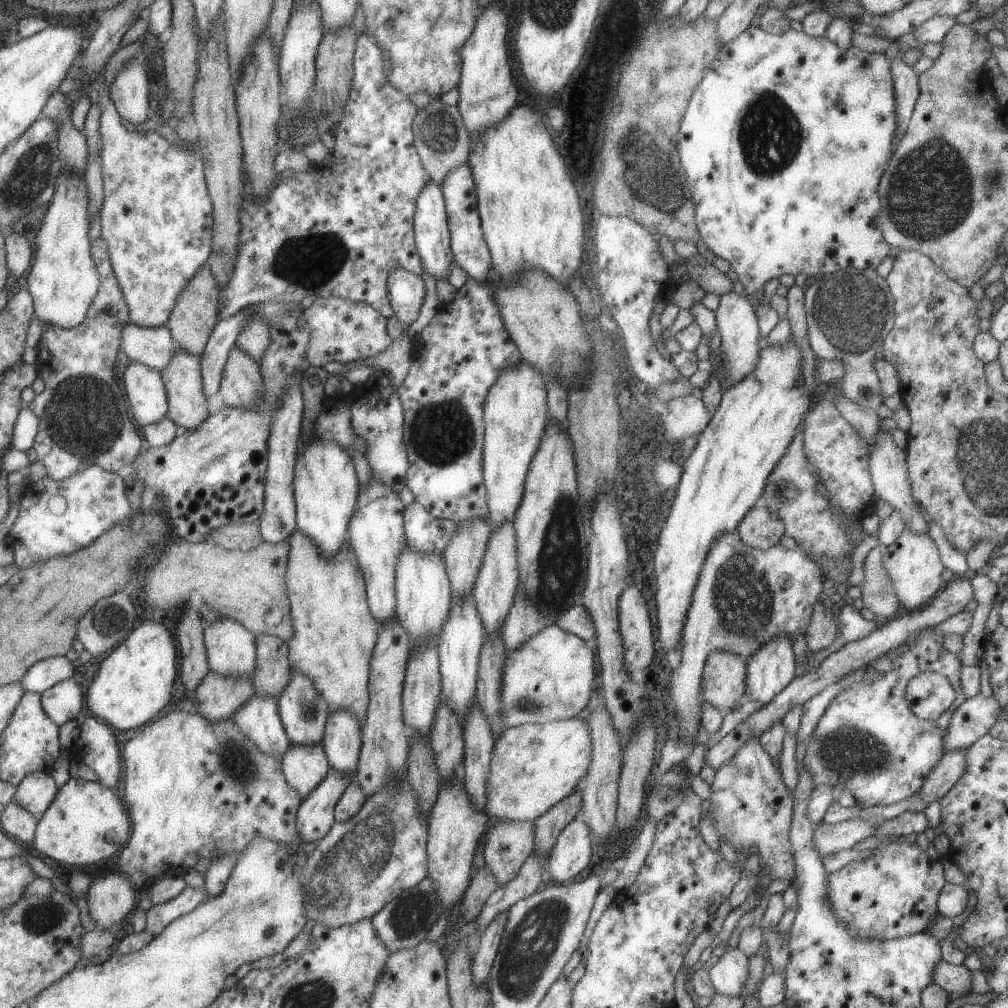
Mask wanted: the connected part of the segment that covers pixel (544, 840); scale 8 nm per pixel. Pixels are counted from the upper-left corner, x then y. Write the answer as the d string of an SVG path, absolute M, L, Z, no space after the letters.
M576 789L569 792L563 800L553 804L547 812L541 814L533 820L533 836L535 838L534 850L541 856L549 856L557 834L569 824L575 813L581 808L581 792Z

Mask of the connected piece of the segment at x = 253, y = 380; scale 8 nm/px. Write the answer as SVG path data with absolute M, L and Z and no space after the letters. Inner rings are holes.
M235 345L229 348L218 388L224 406L255 408L261 400L257 363Z

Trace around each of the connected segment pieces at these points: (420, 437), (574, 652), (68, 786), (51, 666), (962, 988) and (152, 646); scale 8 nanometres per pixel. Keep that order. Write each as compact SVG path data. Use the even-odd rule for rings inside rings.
M467 277L464 284L455 289L451 302L438 304L435 314L422 331L411 338L411 343L410 366L396 390L403 407L402 434L409 463L405 484L414 501L435 518L449 519L453 524L475 516L486 519L489 512L482 478L483 402L499 372L515 368L521 359L503 328L499 308L493 300L493 288Z
M549 625L525 640L517 650L504 655L499 690L499 722L504 729L525 723L545 724L573 718L592 701L592 688L598 681L595 657L581 638Z
M71 777L57 790L53 802L38 818L32 843L37 852L55 862L89 866L122 849L129 840L130 828L126 807L111 788L97 781Z
M64 656L47 657L35 662L20 678L23 690L40 694L62 680L71 679L73 675L73 662Z
M939 960L933 966L935 968L931 972L931 978L937 988L942 988L953 996L959 996L971 990L971 971L965 965L952 965Z
M154 620L138 622L125 640L115 646L107 656L98 664L98 674L88 686L86 693L86 706L95 718L107 723L116 732L129 730L135 732L165 711L165 704L169 702L171 684L175 678L175 640L173 634L161 623Z

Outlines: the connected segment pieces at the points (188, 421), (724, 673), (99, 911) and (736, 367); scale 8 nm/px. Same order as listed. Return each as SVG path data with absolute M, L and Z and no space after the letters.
M177 346L175 354L171 356L169 364L159 370L165 394L167 395L167 412L166 416L171 418L177 426L185 430L193 430L208 416L207 399L203 396L201 390L201 375L199 356L189 354Z
M730 651L709 652L701 674L704 702L723 712L737 709L745 690L746 661Z
M119 871L95 876L85 892L85 898L88 914L103 930L118 928L121 920L135 906L133 886Z
M734 291L727 292L719 296L718 307L714 311L716 328L720 334L720 348L723 350L723 358L725 358L725 380L728 389L733 383L743 380L745 374L749 374L753 370L753 366L757 364L757 356L759 356L759 346L757 338L759 338L759 329L755 310L751 308L751 304L745 300L743 295Z

